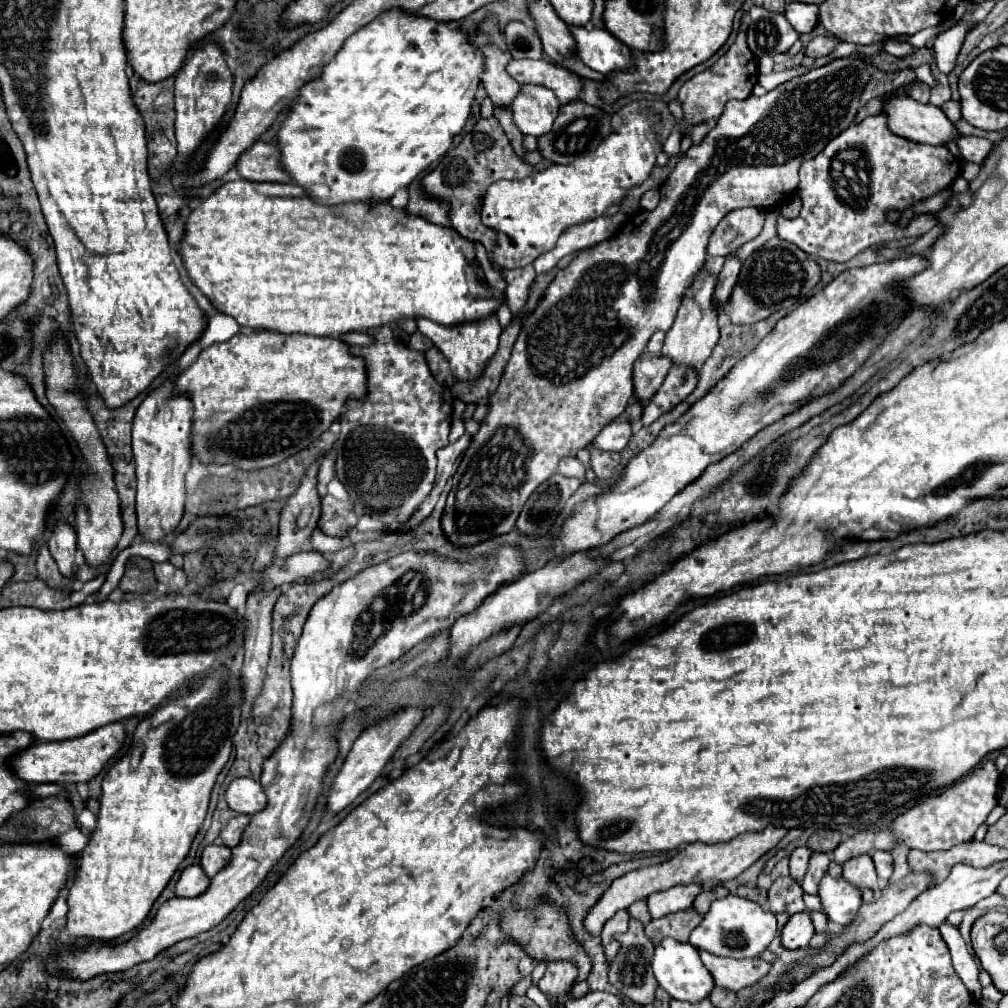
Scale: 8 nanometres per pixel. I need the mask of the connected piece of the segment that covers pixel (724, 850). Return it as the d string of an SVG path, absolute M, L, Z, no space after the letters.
M769 824L761 832L745 832L745 834L737 836L737 838L733 838L729 842L717 842L717 844L695 842L695 844L687 844L675 858L671 858L671 860L667 860L663 864L639 868L635 872L629 872L629 874L617 878L611 884L611 888L601 896L601 900L593 906L593 910L587 914L585 928L591 934L601 934L605 922L609 918L613 918L615 912L619 912L621 908L629 908L635 900L647 898L653 892L661 892L661 890L667 890L667 888L677 886L677 884L701 882L703 886L711 886L711 884L723 884L727 880L733 880L743 870L747 870L751 864L755 864L763 854L767 854L771 848L775 848L785 834L787 834L785 828L777 828L777 826Z

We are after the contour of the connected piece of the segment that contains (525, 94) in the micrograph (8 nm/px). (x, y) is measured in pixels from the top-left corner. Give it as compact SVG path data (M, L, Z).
M521 86L511 102L513 122L523 136L543 136L553 126L559 112L557 96L545 86Z

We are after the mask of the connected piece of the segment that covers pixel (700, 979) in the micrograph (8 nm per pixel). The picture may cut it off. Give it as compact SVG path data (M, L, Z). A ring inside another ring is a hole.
M671 938L661 940L655 946L655 958L653 958L653 974L663 990L667 990L673 998L677 1000L687 1000L687 1002L697 1002L709 996L709 992L715 988L713 978L709 976L709 970L701 964L697 948L691 944L683 944Z

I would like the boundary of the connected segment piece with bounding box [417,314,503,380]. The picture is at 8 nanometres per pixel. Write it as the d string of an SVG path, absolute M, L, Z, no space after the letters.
M491 314L491 316L487 316L483 320L475 320L475 322L461 322L455 326L443 326L443 324L437 324L427 318L417 318L417 328L421 330L421 334L431 338L435 342L435 346L445 354L445 358L451 364L453 376L457 380L475 380L481 374L481 368L495 354L497 344L499 344L499 334L503 330L499 326L497 314Z

